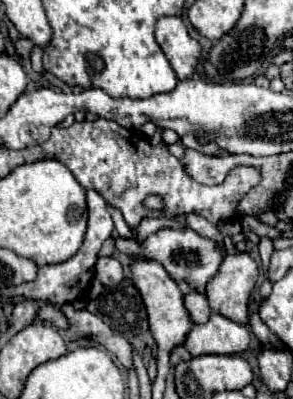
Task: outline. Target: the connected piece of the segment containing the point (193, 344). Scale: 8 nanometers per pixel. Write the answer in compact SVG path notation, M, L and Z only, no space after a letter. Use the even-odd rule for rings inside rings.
M213 314L207 324L197 324L183 346L191 356L203 354L241 354L249 346L249 330L221 314Z

